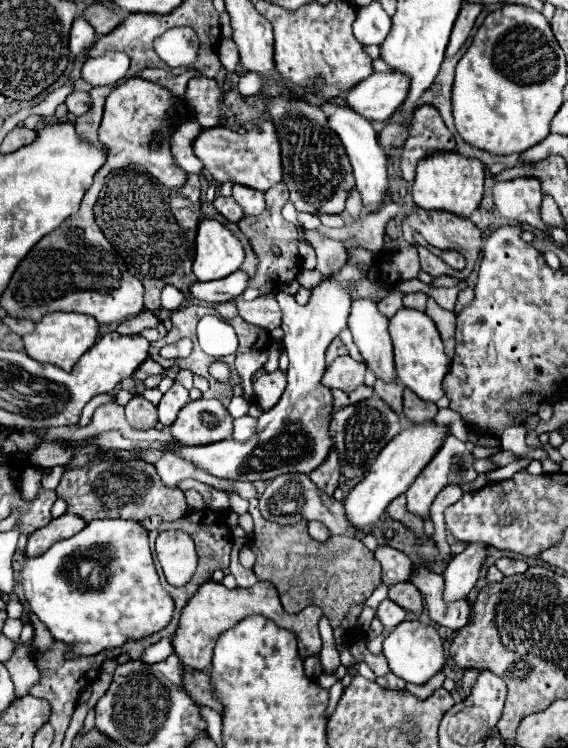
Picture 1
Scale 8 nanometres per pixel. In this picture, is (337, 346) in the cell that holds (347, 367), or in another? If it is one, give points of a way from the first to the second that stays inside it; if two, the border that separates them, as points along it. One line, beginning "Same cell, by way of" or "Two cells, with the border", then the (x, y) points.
Two cells, with the border (326, 368), (329, 368), (337, 357), (345, 356), (346, 354), (348, 354)

